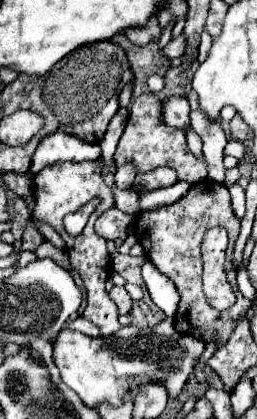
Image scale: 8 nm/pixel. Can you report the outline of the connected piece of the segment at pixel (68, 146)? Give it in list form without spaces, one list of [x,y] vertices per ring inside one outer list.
[[[52,133],[44,137],[32,157],[30,173],[36,175],[46,165],[62,163],[62,161],[92,161],[100,157],[100,145],[88,145],[74,135],[66,133]]]

